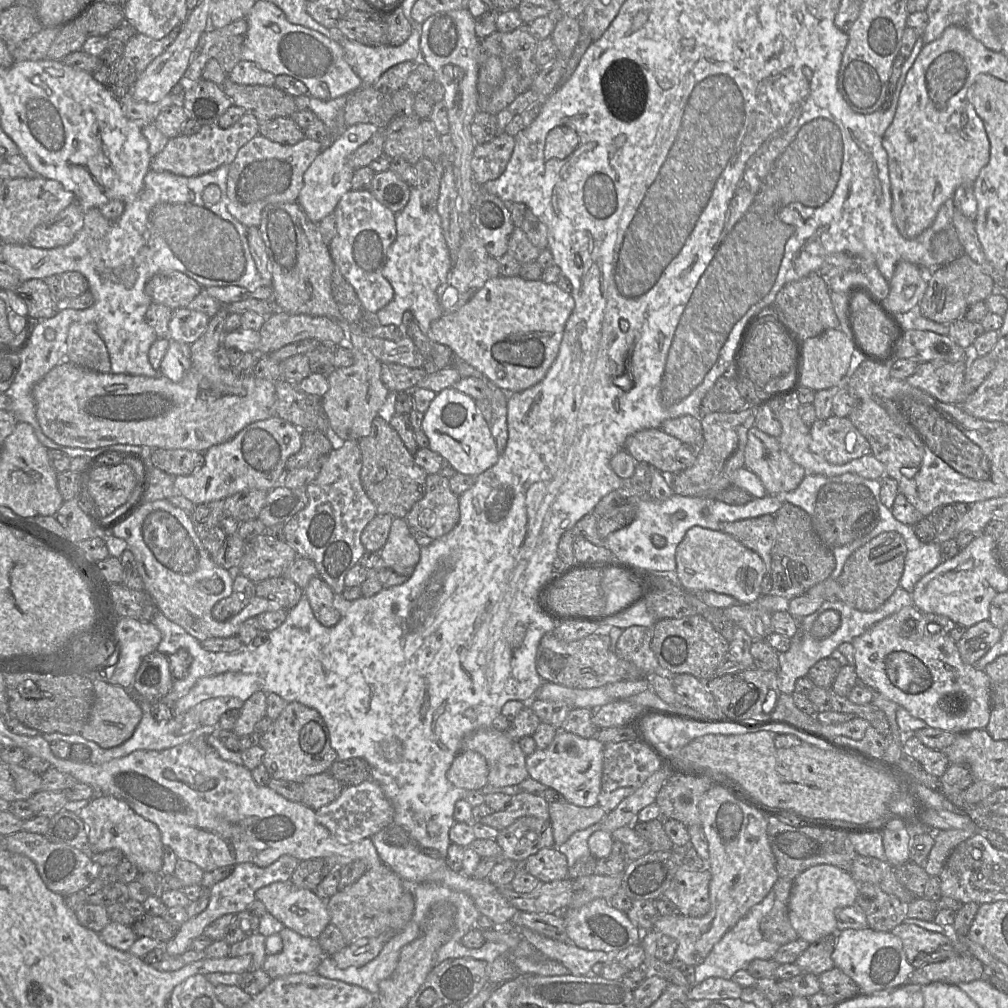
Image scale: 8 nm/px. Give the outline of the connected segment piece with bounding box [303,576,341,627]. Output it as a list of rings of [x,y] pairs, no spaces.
[[[316,576],[310,580],[303,589],[316,619],[325,627],[335,626],[341,619],[340,612],[334,607],[334,591],[320,577]]]

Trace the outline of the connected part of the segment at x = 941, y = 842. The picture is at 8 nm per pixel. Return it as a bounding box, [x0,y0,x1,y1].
[925,826,977,876]

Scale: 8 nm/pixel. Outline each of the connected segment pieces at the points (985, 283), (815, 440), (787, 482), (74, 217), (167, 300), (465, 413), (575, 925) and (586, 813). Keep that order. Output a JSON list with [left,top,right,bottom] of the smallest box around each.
[[919,254,996,324],[810,417,871,465],[743,426,806,496],[30,204,85,248],[145,270,203,310],[422,387,500,477],[563,898,643,954],[548,801,607,848]]

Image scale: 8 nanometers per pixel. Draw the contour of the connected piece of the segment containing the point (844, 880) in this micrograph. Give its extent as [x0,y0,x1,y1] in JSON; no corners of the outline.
[788,864,858,944]

